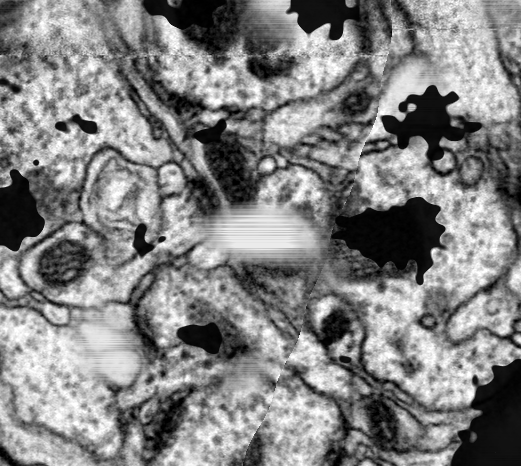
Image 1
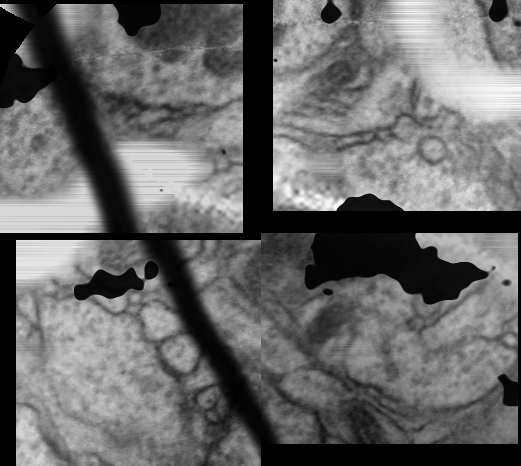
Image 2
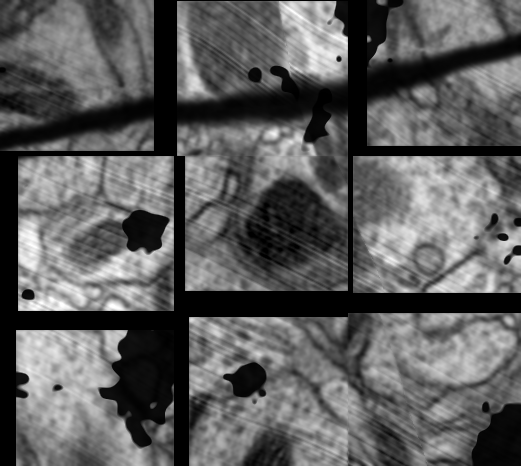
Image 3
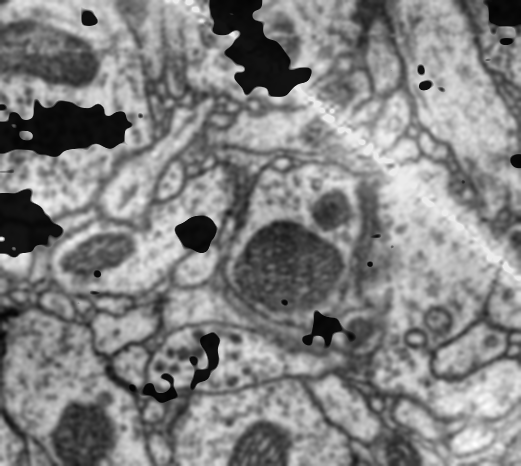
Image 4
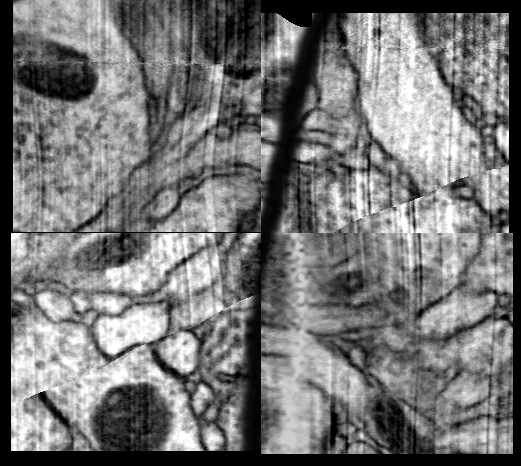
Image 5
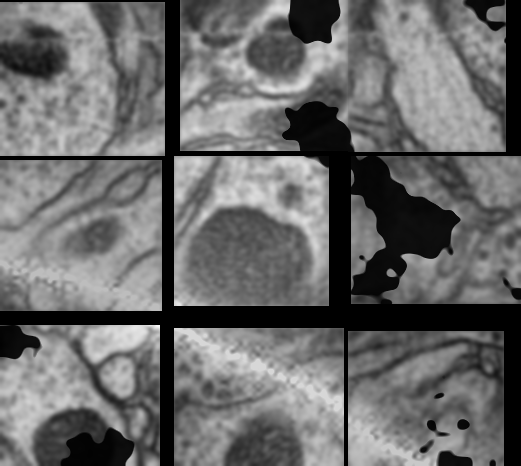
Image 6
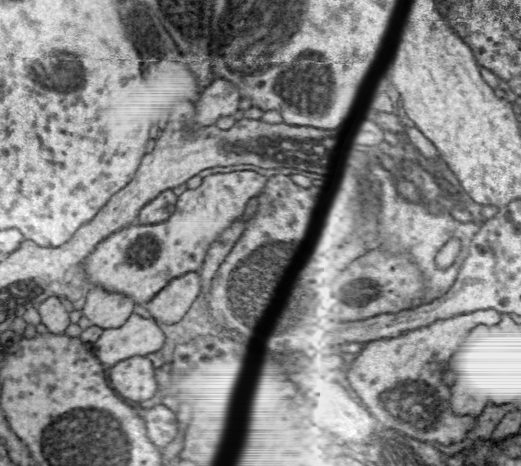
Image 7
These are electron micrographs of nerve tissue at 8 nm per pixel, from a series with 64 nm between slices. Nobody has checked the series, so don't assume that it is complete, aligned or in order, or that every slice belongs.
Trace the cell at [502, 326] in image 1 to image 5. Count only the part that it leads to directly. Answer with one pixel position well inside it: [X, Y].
[464, 309]

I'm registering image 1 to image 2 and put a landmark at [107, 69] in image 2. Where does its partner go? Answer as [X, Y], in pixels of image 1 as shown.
[169, 68]

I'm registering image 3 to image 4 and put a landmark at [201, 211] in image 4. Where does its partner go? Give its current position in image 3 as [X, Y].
[203, 174]

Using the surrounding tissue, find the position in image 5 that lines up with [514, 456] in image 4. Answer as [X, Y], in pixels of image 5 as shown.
[501, 415]

